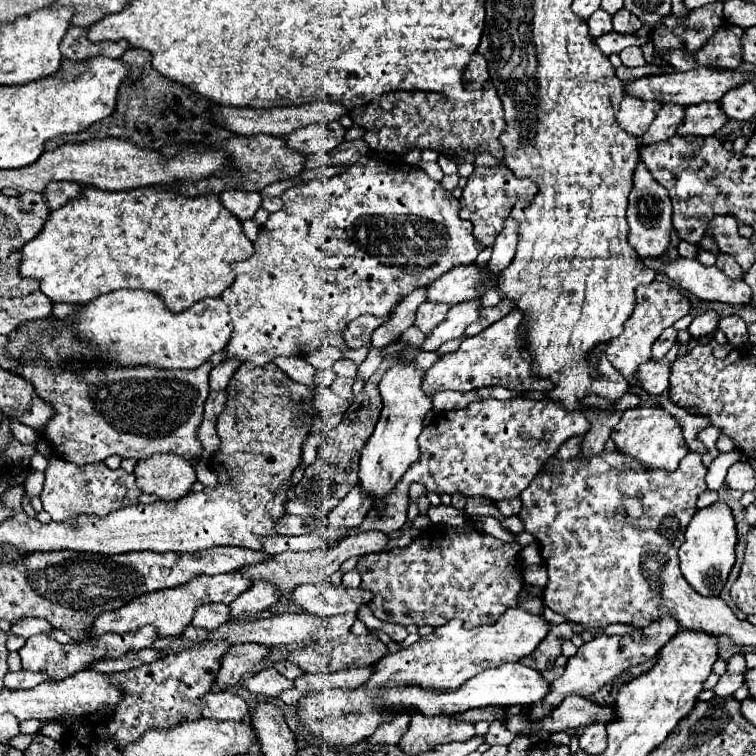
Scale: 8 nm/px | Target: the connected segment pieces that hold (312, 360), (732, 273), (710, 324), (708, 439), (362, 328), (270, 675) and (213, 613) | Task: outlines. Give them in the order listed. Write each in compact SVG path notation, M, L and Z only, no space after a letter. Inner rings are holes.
M319 346L317 350L313 350L311 354L305 356L305 360L307 360L311 366L319 368L319 370L331 368L333 362L335 362L335 360L341 360L341 358L343 358L343 352L337 350L337 348L331 348L331 346Z
M719 252L719 254L717 254L717 268L719 268L725 276L741 280L741 274L743 274L743 272L741 272L741 268L737 266L735 258L731 258L729 254L723 254L723 252Z
M709 310L709 312L697 316L697 318L691 322L691 326L687 328L687 330L689 330L689 336L695 338L695 340L697 340L697 338L707 338L707 336L711 336L711 334L715 332L715 328L717 328L717 320L719 320L719 316L717 316L715 310Z
M709 426L709 428L705 428L705 430L699 434L699 440L707 446L707 450L709 450L711 454L715 454L715 452L717 452L715 442L717 442L719 434L721 434L721 430L719 430L719 428L715 428L715 426Z
M359 316L355 318L355 322L347 324L347 330L343 330L343 340L345 346L355 350L355 348L363 348L371 342L371 334L373 330L377 330L381 324L385 324L389 318L371 318L369 316Z
M265 668L265 670L257 672L257 674L253 674L251 678L247 678L245 686L247 686L251 692L255 692L255 694L263 694L263 696L275 698L275 696L279 696L283 690L291 688L293 682L287 680L287 678L283 678L275 668Z
M205 604L195 612L195 618L191 624L197 628L215 630L225 622L229 622L229 606L227 604Z

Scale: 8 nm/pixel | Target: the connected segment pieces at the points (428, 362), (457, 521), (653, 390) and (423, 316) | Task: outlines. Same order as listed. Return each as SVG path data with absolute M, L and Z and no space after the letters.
M419 352L417 358L415 358L415 364L423 370L427 370L429 366L433 366L437 360L441 358L441 354L435 354L435 352Z
M430 506L427 515L434 524L461 526L467 522L464 512L450 506Z
M680 342L674 344L661 360L649 360L643 366L639 366L639 388L647 390L653 396L659 396L669 386L669 374L671 374L671 362L677 357Z
M423 302L419 304L417 308L417 320L415 320L415 326L423 332L423 334L429 334L447 314L451 306L443 306L441 302Z

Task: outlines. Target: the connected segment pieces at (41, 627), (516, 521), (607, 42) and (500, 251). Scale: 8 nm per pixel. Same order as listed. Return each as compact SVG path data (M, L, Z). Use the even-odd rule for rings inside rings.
M23 618L11 626L11 632L17 636L23 636L23 638L31 638L35 634L51 632L51 630L53 630L53 626L43 618Z
M497 516L497 518L499 518L499 522L501 522L501 526L507 528L509 532L513 532L513 534L521 534L521 532L523 532L523 520L521 520L521 518L517 518L517 516L511 516L511 518Z
M609 32L609 34L603 34L601 38L595 40L595 44L601 48L601 52L605 56L613 54L613 52L621 52L623 48L629 48L629 46L639 46L643 48L651 38L649 36L635 36L635 34L619 34L619 32Z
M507 216L503 232L499 232L493 244L493 256L491 256L491 262L487 264L489 272L501 274L501 270L505 270L511 264L515 256L515 246L517 246L517 232L519 232L519 226L511 216Z

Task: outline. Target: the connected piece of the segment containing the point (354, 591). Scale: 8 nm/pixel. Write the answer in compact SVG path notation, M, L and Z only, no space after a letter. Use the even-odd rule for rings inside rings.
M331 582L321 584L301 584L291 594L293 602L309 614L331 618L345 612L357 612L359 606L367 604L373 594L361 588L335 586Z

